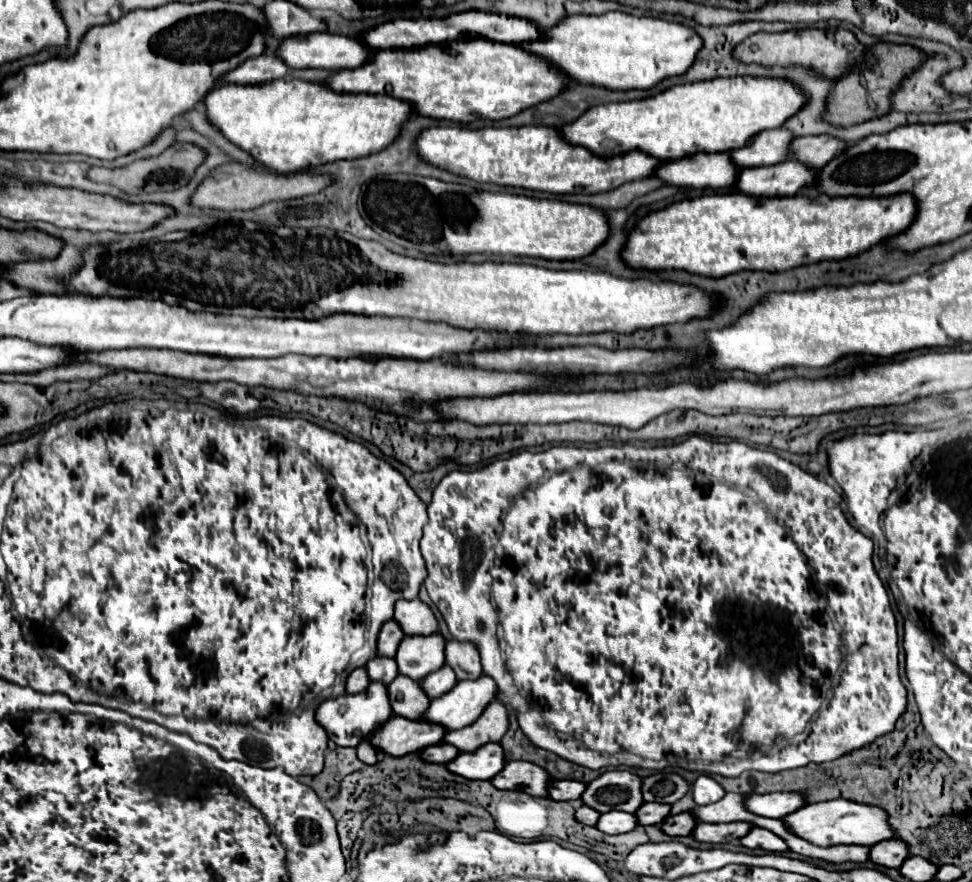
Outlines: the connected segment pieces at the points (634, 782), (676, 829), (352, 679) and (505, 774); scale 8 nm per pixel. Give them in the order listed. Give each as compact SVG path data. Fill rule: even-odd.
M609 770L587 784L581 802L599 814L621 810L635 812L641 804L641 778L629 770Z
M683 812L683 814L677 814L677 816L667 816L661 824L661 830L667 834L667 836L689 836L695 828L695 820L693 820L693 814L689 812Z
M357 668L349 674L345 690L347 690L347 694L357 694L357 692L363 692L367 686L369 686L369 678L367 678L365 668Z
M507 762L503 770L493 776L491 784L497 790L523 790L531 796L547 796L549 774L531 762Z

